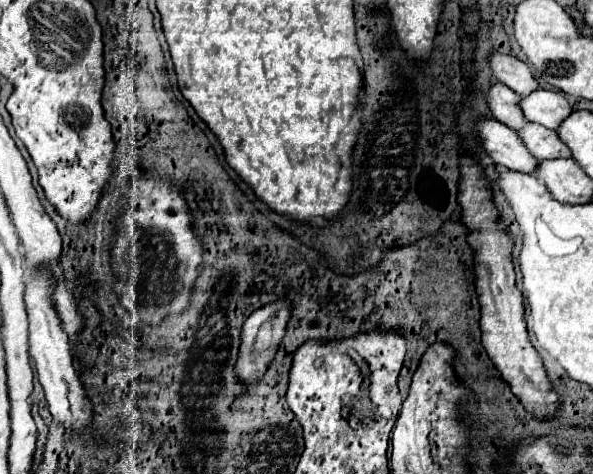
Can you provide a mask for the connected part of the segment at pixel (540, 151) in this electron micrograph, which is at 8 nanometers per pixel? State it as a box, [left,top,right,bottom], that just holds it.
[515,123,571,159]

